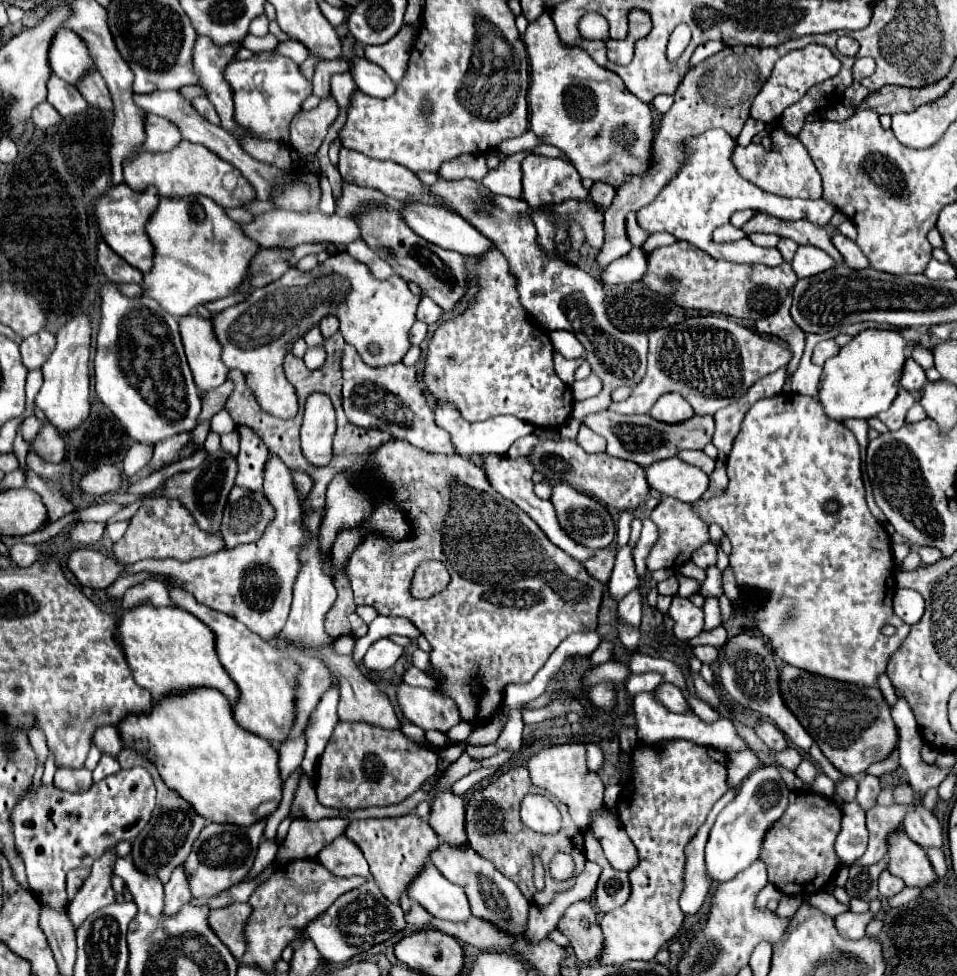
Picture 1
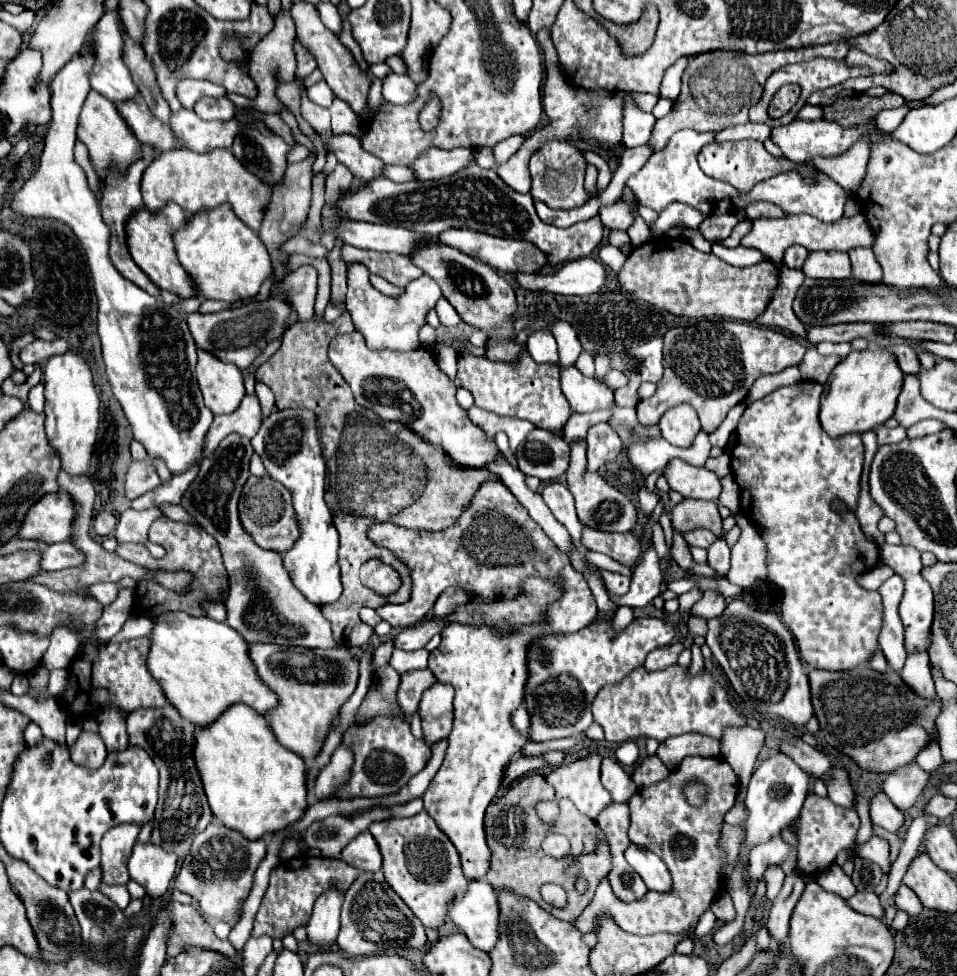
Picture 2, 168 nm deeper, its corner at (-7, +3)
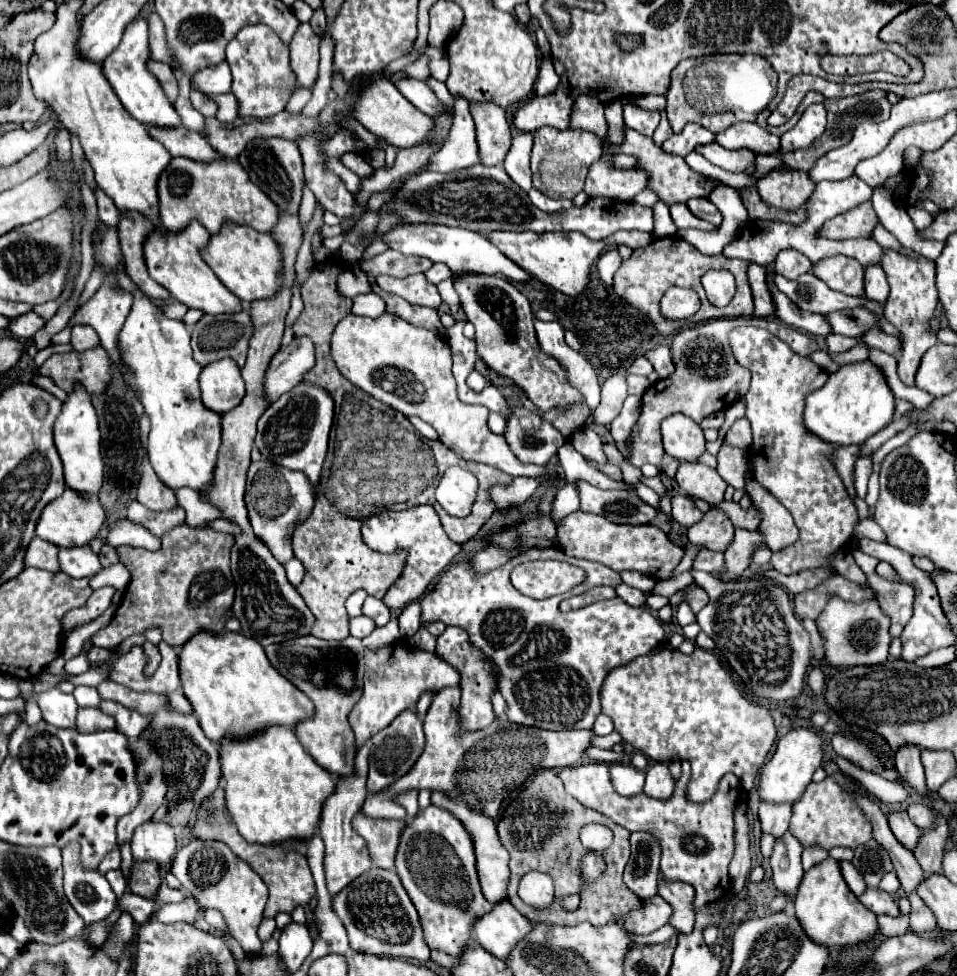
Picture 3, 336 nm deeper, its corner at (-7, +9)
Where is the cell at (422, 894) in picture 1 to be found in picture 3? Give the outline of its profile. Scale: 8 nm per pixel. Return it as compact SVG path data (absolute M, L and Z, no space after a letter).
M508 900L496 904L490 914L484 914L472 922L474 940L502 960L508 956L514 944L528 934L528 930L530 922Z

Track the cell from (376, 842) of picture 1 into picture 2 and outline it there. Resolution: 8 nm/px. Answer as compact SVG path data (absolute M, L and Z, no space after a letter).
M424 810L410 818L392 818L386 822L370 824L370 832L380 844L384 858L382 872L386 882L398 896L402 896L408 908L424 924L424 928L438 930L448 918L448 904L468 890L468 880L462 874L456 846Z

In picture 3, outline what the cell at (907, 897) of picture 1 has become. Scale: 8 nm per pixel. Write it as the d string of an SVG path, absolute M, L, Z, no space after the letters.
M878 916L878 926L880 926L880 934L884 936L900 936L908 932L908 916Z

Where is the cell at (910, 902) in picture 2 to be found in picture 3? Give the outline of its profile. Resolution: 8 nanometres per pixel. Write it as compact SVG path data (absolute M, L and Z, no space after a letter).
M906 894L908 902L910 902L910 928L914 932L928 932L936 928L936 918L932 914L932 910L928 910L928 906L920 900L918 894Z

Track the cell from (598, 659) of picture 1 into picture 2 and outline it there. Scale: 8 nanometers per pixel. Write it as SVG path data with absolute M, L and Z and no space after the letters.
M620 606L615 613L612 621L612 628L614 630L623 630L634 620L634 609L629 606Z

